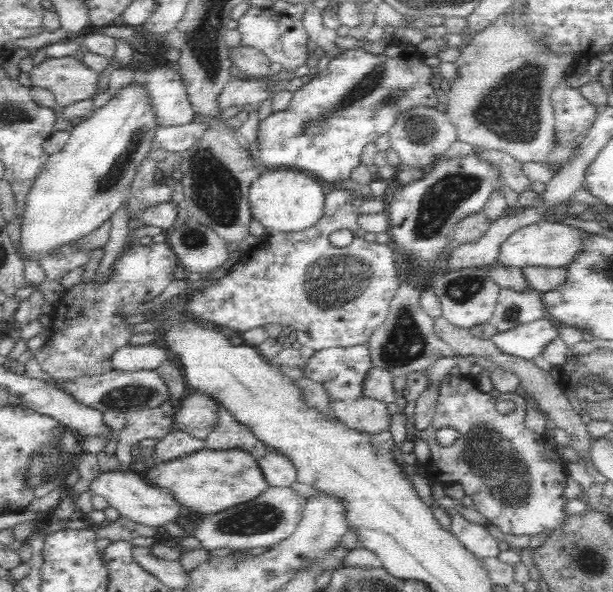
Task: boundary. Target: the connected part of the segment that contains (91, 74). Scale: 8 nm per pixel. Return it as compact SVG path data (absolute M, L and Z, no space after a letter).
M72 56L46 58L29 74L31 85L51 91L62 108L91 99L98 91L98 73Z

